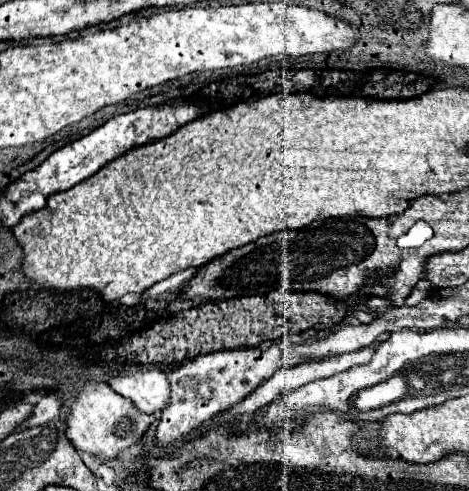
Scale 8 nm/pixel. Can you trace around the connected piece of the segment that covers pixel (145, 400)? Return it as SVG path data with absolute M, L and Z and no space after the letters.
M132 370L126 376L110 380L110 388L134 402L144 414L154 414L170 404L170 386L160 370Z

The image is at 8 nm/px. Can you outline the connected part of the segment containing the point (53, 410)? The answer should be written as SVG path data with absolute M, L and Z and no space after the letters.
M52 392L48 396L44 396L36 406L34 406L34 412L32 416L22 422L20 428L28 428L28 426L38 426L38 424L44 424L46 420L50 422L52 418L56 418L60 414L60 408L64 408L64 402L60 400L60 394L58 392Z

